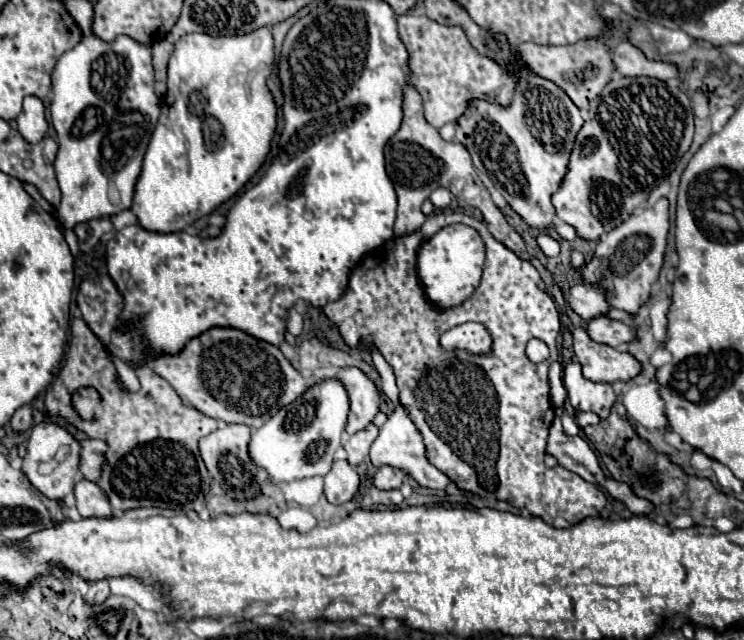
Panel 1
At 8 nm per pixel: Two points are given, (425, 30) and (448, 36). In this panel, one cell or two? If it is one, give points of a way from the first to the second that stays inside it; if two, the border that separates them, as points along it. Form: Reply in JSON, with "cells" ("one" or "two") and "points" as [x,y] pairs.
{"cells":"one","points":[[435,31]]}

